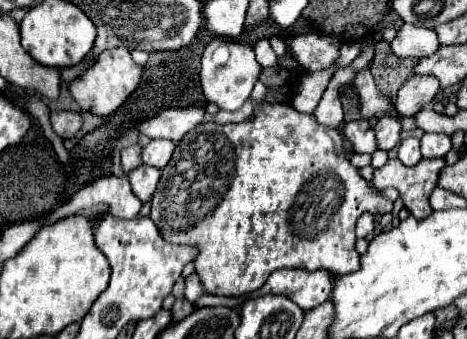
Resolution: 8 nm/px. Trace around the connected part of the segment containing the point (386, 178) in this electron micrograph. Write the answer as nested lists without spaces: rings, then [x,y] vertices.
[[[388,159],[384,167],[374,169],[372,181],[376,189],[394,187],[400,193],[404,207],[414,217],[422,219],[434,211],[428,203],[428,197],[438,185],[438,177],[444,165],[446,165],[444,159],[436,159],[436,161],[422,159],[418,165],[406,167],[398,159]]]

